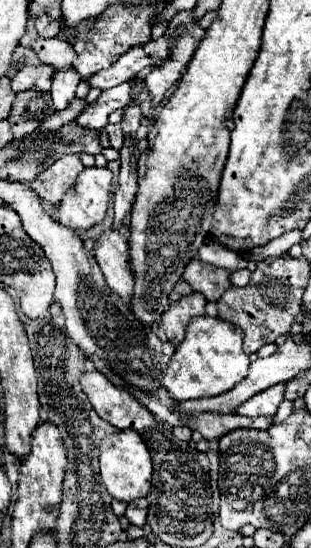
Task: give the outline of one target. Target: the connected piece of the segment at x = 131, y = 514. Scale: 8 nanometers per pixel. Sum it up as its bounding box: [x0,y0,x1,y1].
[126,499,148,527]

